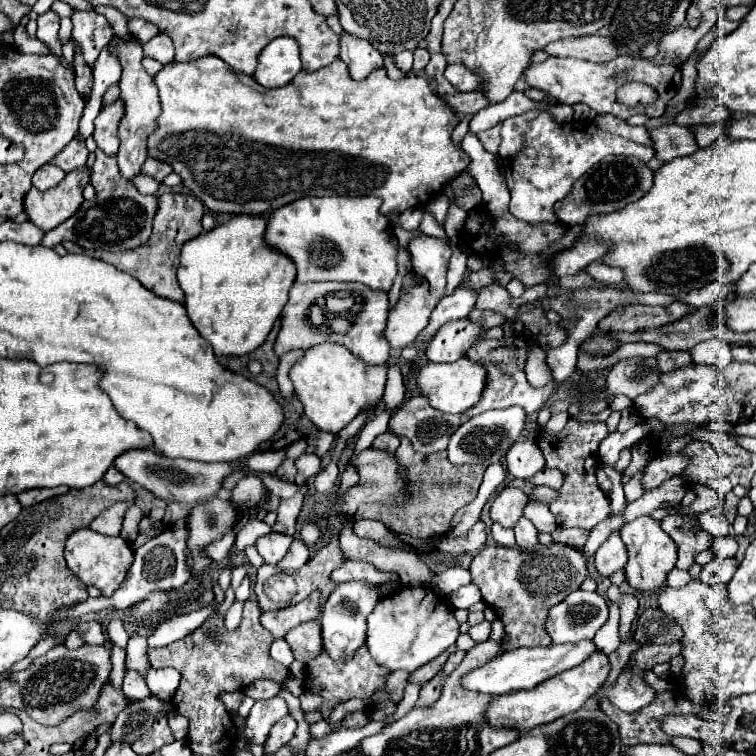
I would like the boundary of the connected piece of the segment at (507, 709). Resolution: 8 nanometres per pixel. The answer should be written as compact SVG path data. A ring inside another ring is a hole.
M593 652L579 666L575 666L567 672L561 672L557 676L551 676L543 684L537 684L537 688L531 688L525 692L511 692L505 696L495 696L485 710L485 720L493 728L511 728L517 732L531 730L545 722L553 722L573 710L581 708L585 704L585 700L591 698L599 690L599 686L607 680L609 670L611 670L609 658L603 652Z

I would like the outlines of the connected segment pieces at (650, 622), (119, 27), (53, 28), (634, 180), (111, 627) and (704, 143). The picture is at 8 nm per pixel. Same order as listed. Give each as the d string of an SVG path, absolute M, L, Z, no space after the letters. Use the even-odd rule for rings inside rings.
M647 608L639 620L635 630L635 640L641 644L671 644L683 638L681 626L663 614L659 608Z
M95 6L93 10L99 12L99 14L103 14L103 16L107 18L107 22L111 24L111 28L113 28L115 34L133 38L133 36L129 34L129 30L127 30L127 18L125 18L119 10L115 10L115 8L111 8L111 6Z
M49 10L37 18L37 38L51 50L51 54L61 54L59 42L59 16Z
M607 156L599 164L595 164L585 176L581 176L569 196L565 200L559 200L555 204L555 216L561 220L565 226L575 226L583 224L591 214L607 214L615 212L619 208L625 208L629 202L639 200L653 184L653 172L637 158L631 156Z
M113 618L113 620L107 624L107 636L109 636L111 642L115 642L117 646L121 646L121 648L127 646L129 634L127 634L127 630L123 628L123 622L121 622L119 618Z
M698 125L695 129L695 138L700 148L710 146L720 135L717 125Z

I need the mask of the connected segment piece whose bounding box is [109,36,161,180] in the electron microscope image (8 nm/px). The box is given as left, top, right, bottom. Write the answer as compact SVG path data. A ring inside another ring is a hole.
M115 36L109 44L109 50L113 56L117 56L121 68L123 68L123 74L121 74L121 80L119 80L119 100L123 102L123 118L119 122L119 138L121 138L121 148L119 148L119 154L117 154L117 160L119 160L119 170L123 174L123 178L131 180L133 176L137 176L141 172L141 164L145 162L147 158L147 134L153 132L155 128L155 120L157 116L161 114L161 106L159 106L159 94L157 94L157 86L153 84L153 76L147 74L147 70L143 68L141 60L143 60L143 48L139 42L135 40L123 40L119 36Z

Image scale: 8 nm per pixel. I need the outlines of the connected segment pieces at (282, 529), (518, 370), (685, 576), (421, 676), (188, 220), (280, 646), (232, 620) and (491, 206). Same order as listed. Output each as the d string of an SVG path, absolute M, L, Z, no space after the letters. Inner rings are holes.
M301 486L299 494L295 494L295 496L289 498L289 500L281 500L281 504L279 504L279 508L277 508L277 522L273 524L271 532L289 534L289 536L295 534L295 520L297 520L299 512L301 512L305 492L307 492L307 486Z
M525 336L481 340L467 350L467 358L473 360L473 362L479 362L487 370L487 382L485 382L481 400L479 400L479 404L475 404L473 408L469 408L465 412L467 418L473 418L481 412L495 410L495 408L509 408L509 406L515 406L515 404L525 408L525 414L529 418L533 418L547 404L547 400L553 394L553 388L555 388L553 380L543 388L535 388L525 378L525 360L527 360L527 338Z
M673 568L673 572L669 574L669 580L667 580L667 584L669 586L673 586L673 588L681 588L681 586L685 586L685 584L689 584L693 578L689 576L689 572L685 572L685 570L679 570L679 568Z
M443 652L441 656L437 656L437 660L433 660L433 664L425 664L425 668L417 668L417 672L411 674L409 682L417 682L417 684L425 684L429 682L445 664L445 660L449 658L449 652Z
M161 194L159 196L159 210L157 210L157 216L155 216L155 222L153 222L153 236L151 236L149 244L143 244L141 248L135 248L135 250L129 250L129 252L83 250L73 242L65 242L63 246L67 248L69 254L75 254L75 252L83 254L85 252L87 256L93 256L93 258L99 258L103 262L113 264L121 272L127 272L127 274L135 276L147 290L155 292L161 298L183 302L183 290L179 288L177 278L175 278L175 272L177 272L177 266L179 266L179 252L181 252L181 246L187 240L191 240L191 238L195 238L203 232L203 228L201 228L203 214L205 214L205 208L203 208L201 200L197 200L191 194L187 194L187 196L185 194Z
M281 638L281 640L273 640L273 644L271 644L271 656L273 656L277 662L285 664L285 666L291 666L291 662L295 660L293 654L291 654L291 648L285 644L283 638Z
M235 600L235 602L229 606L229 610L227 610L227 620L225 620L227 630L237 628L237 624L241 622L241 612L243 612L243 602Z
M467 134L463 138L461 148L471 158L467 166L467 174L471 174L477 186L483 192L483 206L494 216L502 216L510 202L510 193L505 186L505 178L501 172L501 160L495 154L489 154L475 134Z

